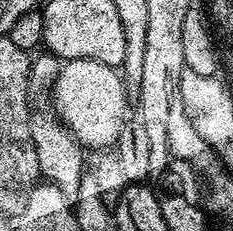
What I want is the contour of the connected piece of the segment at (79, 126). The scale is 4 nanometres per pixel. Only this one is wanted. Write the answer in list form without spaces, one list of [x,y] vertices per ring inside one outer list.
[[[69,60],[61,65],[54,89],[60,107],[58,115],[85,149],[115,149],[122,126],[130,120],[127,90],[126,81],[117,69],[93,60]]]

